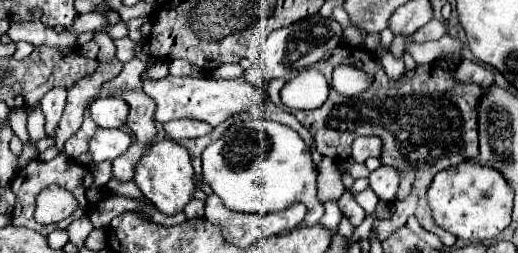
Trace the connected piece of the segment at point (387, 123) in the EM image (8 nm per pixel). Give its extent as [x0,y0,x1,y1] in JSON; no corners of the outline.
[287,47,483,233]

